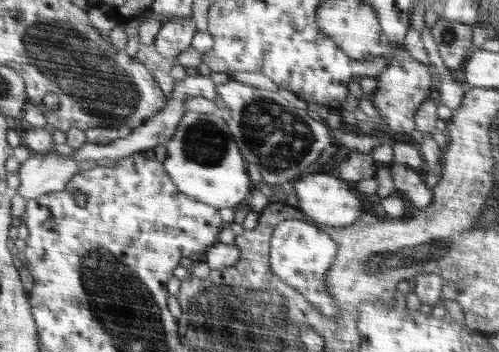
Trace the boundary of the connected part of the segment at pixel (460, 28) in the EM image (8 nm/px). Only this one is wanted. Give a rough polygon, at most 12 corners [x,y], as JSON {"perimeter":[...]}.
{"perimeter":[[440,18],[430,33],[444,65],[461,69],[473,27]]}

